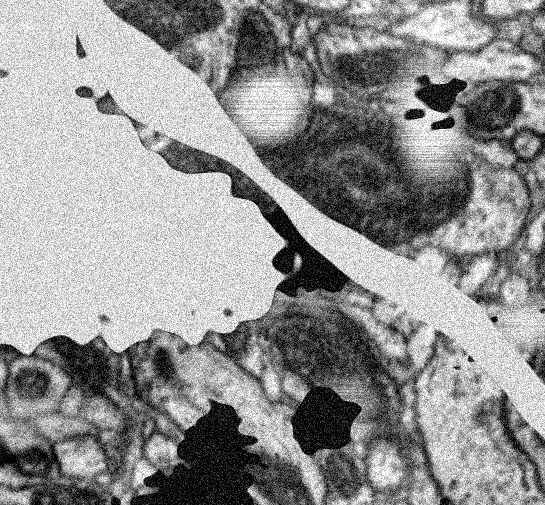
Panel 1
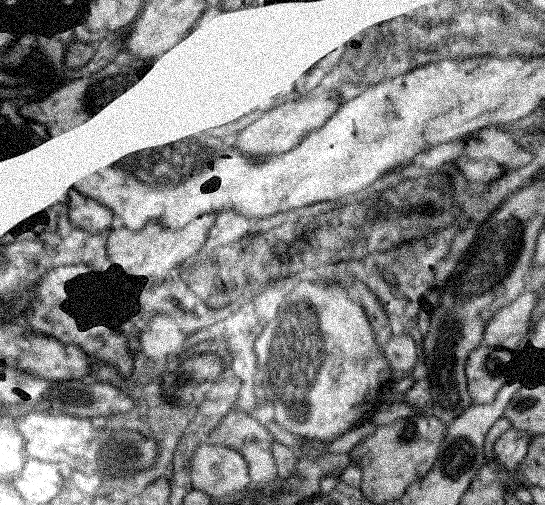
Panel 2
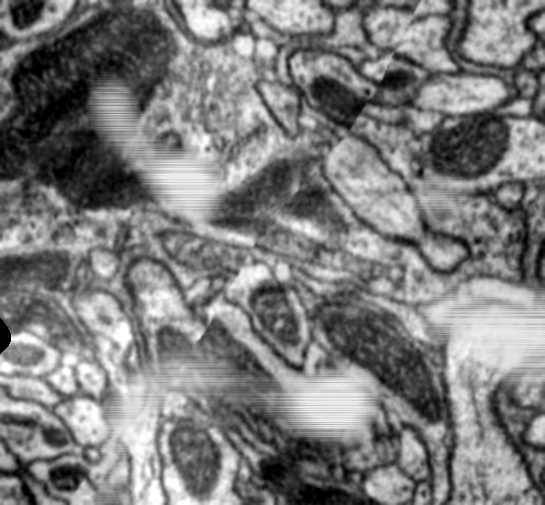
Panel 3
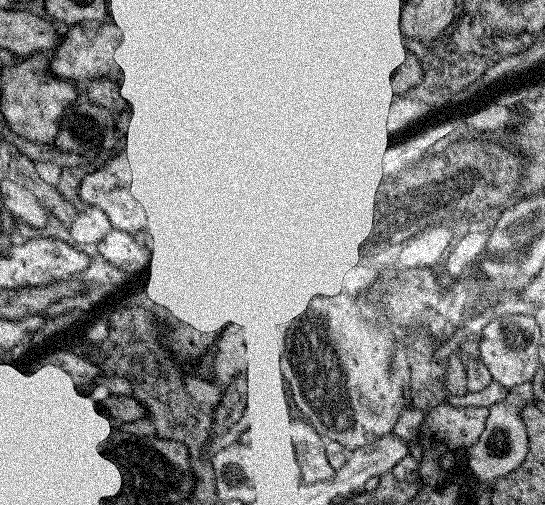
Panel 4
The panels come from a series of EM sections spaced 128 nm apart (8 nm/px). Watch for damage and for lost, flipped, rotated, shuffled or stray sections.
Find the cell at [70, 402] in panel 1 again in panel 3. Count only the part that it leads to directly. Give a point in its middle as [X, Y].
[63, 380]

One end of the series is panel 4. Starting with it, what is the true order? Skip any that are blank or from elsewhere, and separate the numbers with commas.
4, 2, 3, 1

